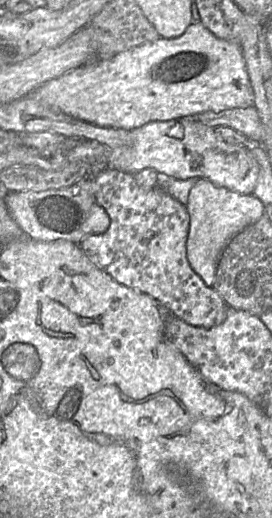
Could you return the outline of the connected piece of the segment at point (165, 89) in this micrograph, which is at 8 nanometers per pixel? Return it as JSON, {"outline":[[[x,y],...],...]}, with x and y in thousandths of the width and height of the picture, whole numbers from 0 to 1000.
{"outline":[[[735,41],[702,44],[654,71],[585,73],[404,114],[327,120],[154,162],[121,178],[176,205],[235,222],[364,245],[463,251],[563,234],[621,234],[761,214],[938,205],[938,183],[886,93],[798,73]]]}

